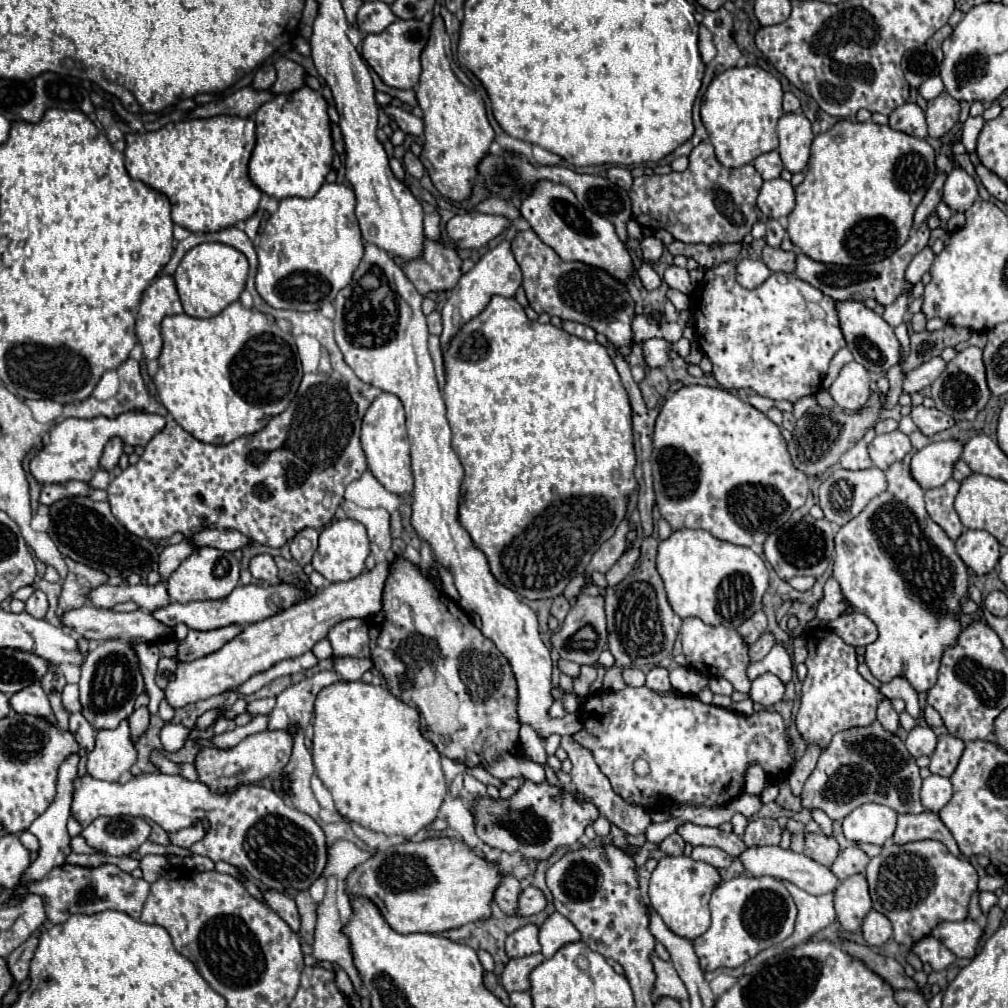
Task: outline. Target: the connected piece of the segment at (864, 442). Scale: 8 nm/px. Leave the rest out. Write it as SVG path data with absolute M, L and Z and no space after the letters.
M868 429L868 433L866 433L854 447L850 447L850 449L840 457L840 465L842 465L844 469L868 469L868 467L872 467L874 463L872 463L870 455L868 455L868 445L870 445L870 441L872 441L874 437L876 437L874 429Z

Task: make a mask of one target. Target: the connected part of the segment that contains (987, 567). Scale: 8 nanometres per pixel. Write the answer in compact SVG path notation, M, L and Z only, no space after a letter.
M966 529L956 539L956 553L976 575L984 575L996 567L1000 559L1000 543L986 531Z

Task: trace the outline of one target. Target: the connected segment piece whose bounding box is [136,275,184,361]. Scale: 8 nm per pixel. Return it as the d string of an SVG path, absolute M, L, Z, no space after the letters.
M172 275L156 277L150 287L142 293L138 315L136 315L136 337L144 347L148 361L156 359L162 349L160 321L166 315L184 313Z

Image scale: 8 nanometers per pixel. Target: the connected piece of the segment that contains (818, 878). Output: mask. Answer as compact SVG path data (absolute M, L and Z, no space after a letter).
M748 847L740 855L740 861L746 867L746 871L750 871L754 877L762 877L762 875L778 877L778 879L784 879L784 881L798 885L800 889L804 889L812 895L832 893L838 885L838 877L834 877L834 873L828 867L808 859L806 855L798 855L798 853L794 853L790 849L782 849L782 847Z

